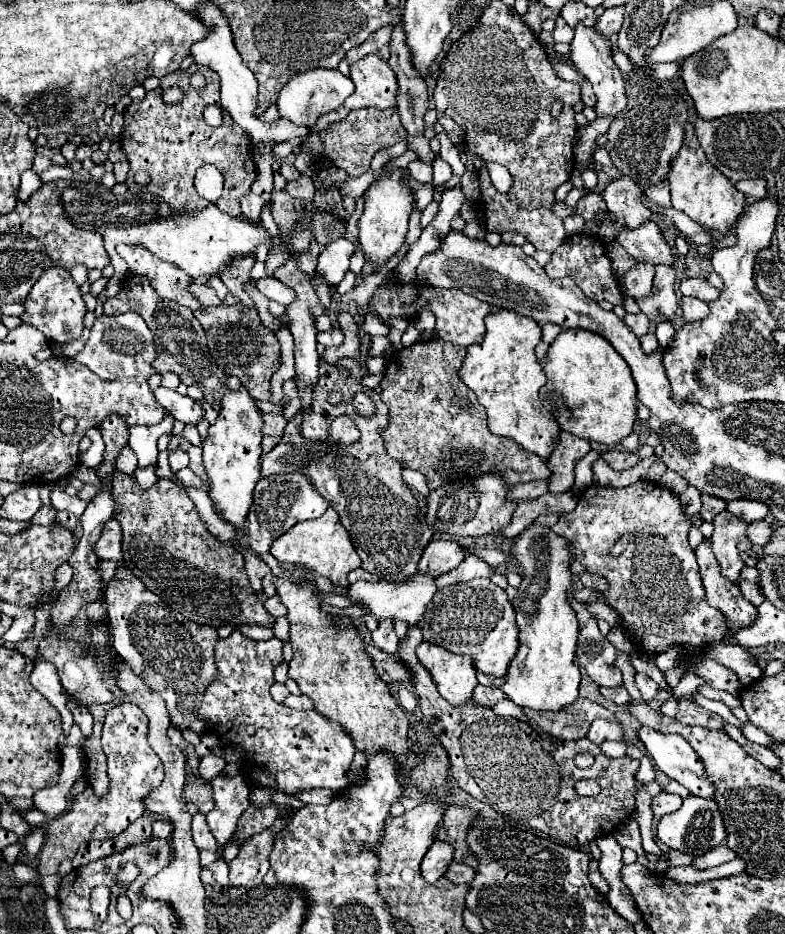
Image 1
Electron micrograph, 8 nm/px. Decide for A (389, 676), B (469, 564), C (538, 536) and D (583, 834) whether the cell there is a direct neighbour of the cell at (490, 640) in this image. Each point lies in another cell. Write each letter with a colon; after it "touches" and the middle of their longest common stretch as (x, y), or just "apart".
A: apart
B: touches (463, 581)
C: touches (517, 637)
D: touches (421, 631)

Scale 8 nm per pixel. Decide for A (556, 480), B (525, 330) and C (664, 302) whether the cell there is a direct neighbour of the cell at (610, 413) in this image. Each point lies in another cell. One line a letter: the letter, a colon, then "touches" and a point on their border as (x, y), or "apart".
A: touches (575, 436)
B: touches (542, 404)
C: apart

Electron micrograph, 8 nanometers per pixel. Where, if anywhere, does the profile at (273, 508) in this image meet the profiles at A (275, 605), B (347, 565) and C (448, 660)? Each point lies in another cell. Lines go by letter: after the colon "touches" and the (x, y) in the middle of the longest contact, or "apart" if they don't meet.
A: apart
B: touches (295, 525)
C: apart

